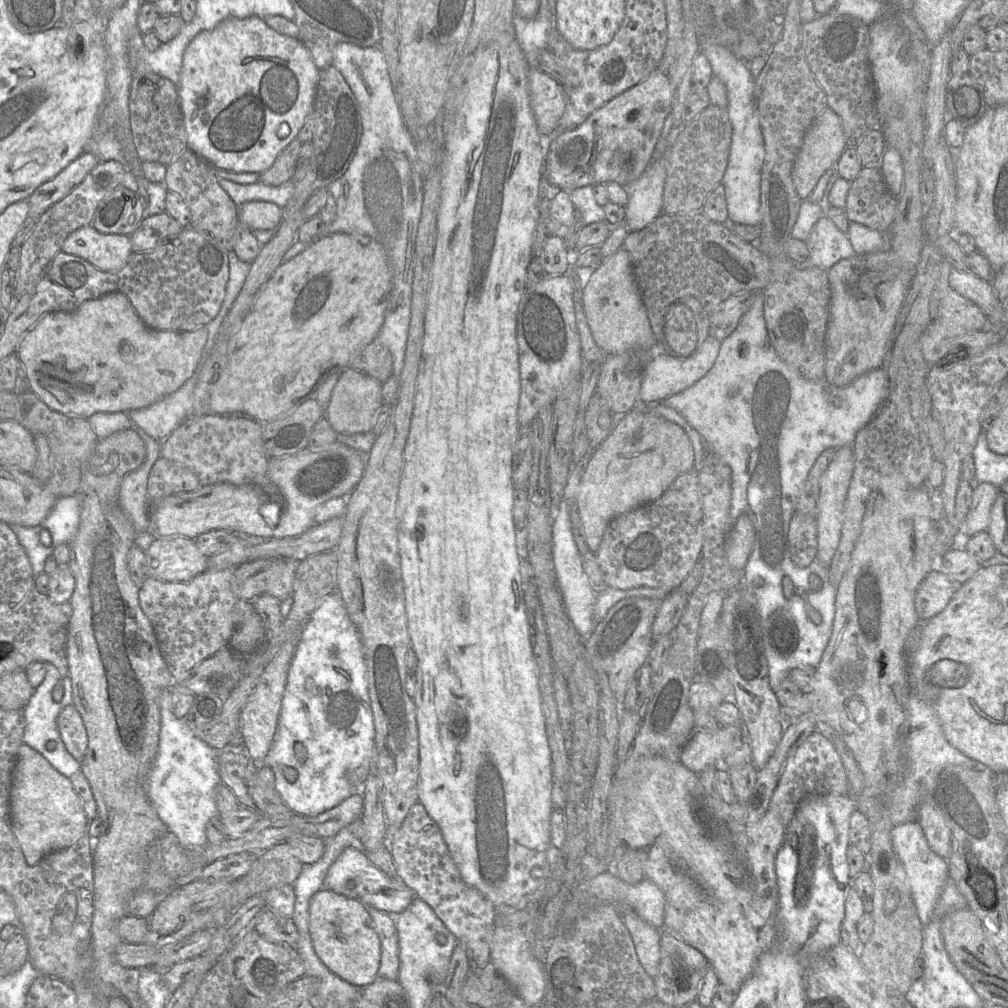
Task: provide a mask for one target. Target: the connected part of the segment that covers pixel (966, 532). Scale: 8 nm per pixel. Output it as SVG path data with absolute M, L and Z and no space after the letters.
M988 482L974 483L972 503L960 527L961 538L968 538L987 531L991 508L998 495L999 488Z

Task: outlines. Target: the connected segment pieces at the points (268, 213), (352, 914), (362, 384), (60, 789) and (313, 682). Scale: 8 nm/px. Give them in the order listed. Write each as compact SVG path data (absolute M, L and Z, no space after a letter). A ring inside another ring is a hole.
M248 201L238 207L238 218L251 231L275 231L282 221L282 209L272 202Z
M320 889L310 900L309 917L314 950L330 971L356 986L366 986L379 977L380 940L362 902Z
M355 369L342 370L326 410L326 419L334 431L346 435L371 432L375 417L383 406L382 384Z
M23 743L12 774L9 802L10 823L29 865L37 864L47 854L67 848L88 834L89 819L70 779L59 773L38 751Z
M332 593L328 595L312 612L309 619L304 624L299 641L297 643L287 676L286 687L283 695L279 720L277 724L277 729L273 737L271 747L263 760L263 764L272 769L275 776L275 789L281 795L282 799L286 805L295 813L304 816L315 816L326 810L329 810L343 800L351 796L356 790L352 786L349 778L348 772L354 768L358 768L363 764L372 765L372 771L374 771L374 753L375 753L375 725L373 719L373 713L370 704L369 690L368 690L368 671L365 663L362 646L360 642L357 630L352 623L349 614L346 610L344 602L339 595L339 593ZM295 743L302 743L307 750L307 758L304 762L297 759L294 752ZM292 767L296 770L296 776L289 778L285 777L284 768Z

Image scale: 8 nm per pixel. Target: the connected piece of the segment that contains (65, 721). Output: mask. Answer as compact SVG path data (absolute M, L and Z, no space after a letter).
M74 704L64 707L57 717L57 727L67 751L81 761L88 746L82 717Z

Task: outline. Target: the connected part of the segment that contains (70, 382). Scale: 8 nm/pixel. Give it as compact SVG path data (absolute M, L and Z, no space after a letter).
M112 292L83 302L73 312L42 315L20 340L17 355L25 366L30 391L54 411L88 419L98 412L146 408L178 390L193 374L207 338L205 326L193 331L151 329L138 316L125 294Z

